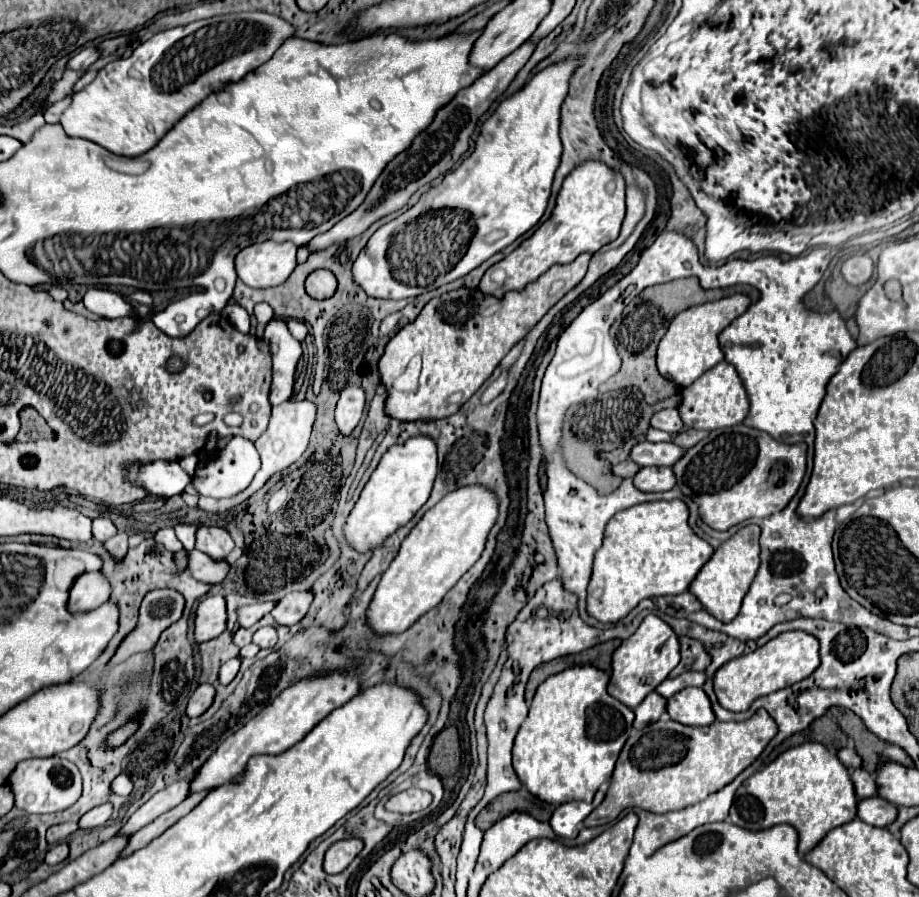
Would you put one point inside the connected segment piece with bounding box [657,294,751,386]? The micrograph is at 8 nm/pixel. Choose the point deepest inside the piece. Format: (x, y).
(689, 348)

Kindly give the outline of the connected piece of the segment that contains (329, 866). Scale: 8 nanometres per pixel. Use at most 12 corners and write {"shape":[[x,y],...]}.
{"shape":[[357,838],[335,842],[325,854],[327,874],[343,872],[361,850]]}

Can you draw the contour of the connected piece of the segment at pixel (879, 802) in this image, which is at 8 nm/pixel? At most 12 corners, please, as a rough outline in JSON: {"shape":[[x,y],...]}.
{"shape":[[881,796],[859,800],[857,818],[871,826],[889,826],[897,808]]}

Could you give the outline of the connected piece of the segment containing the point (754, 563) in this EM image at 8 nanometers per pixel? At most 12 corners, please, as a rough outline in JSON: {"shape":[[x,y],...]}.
{"shape":[[759,526],[715,548],[689,586],[721,622],[741,608],[759,566]]}

